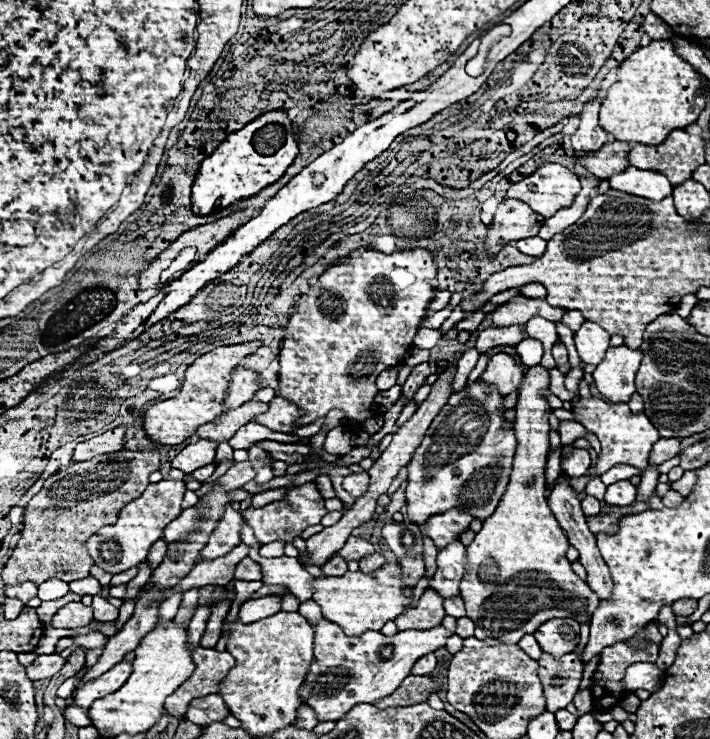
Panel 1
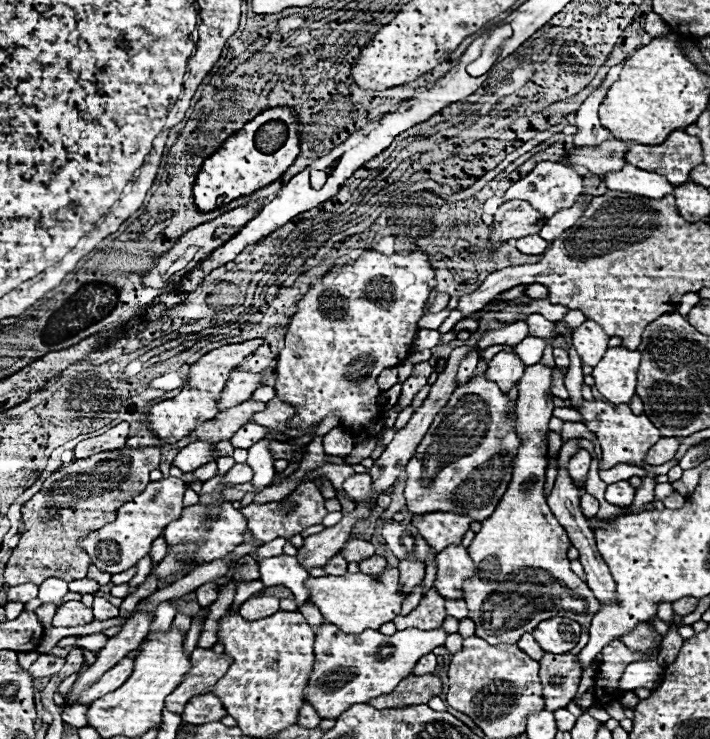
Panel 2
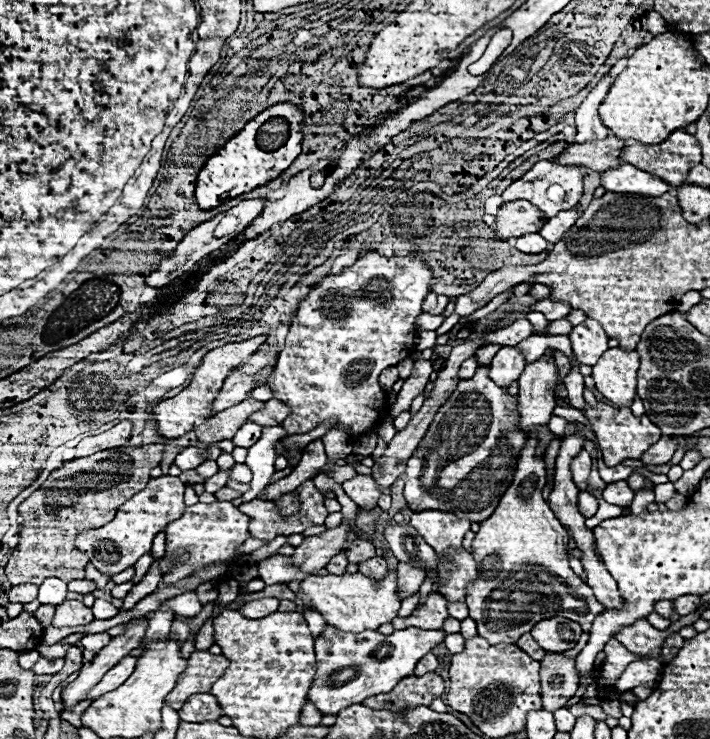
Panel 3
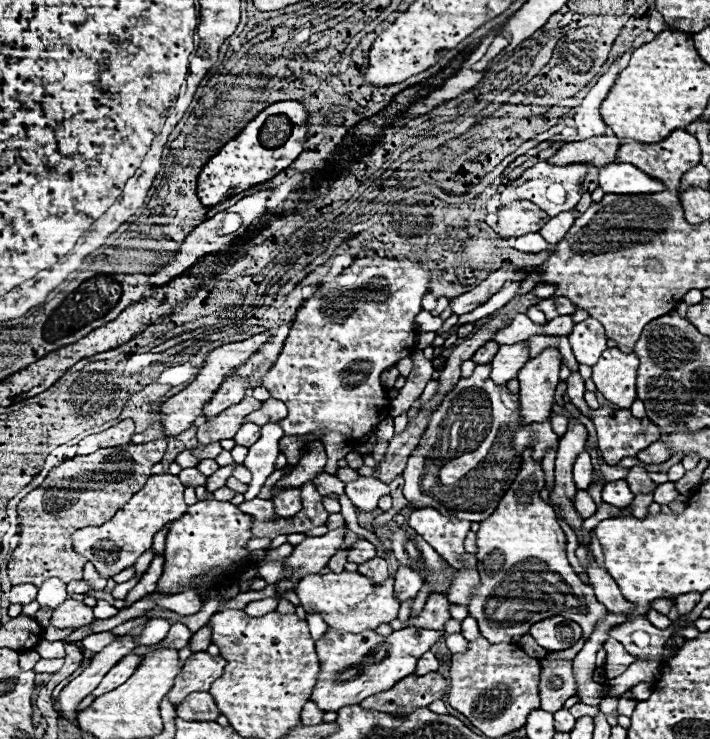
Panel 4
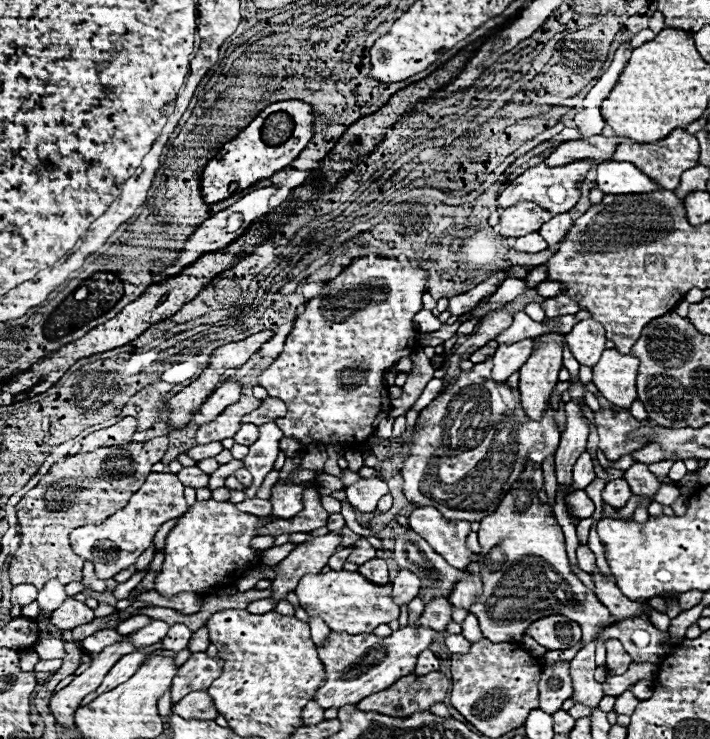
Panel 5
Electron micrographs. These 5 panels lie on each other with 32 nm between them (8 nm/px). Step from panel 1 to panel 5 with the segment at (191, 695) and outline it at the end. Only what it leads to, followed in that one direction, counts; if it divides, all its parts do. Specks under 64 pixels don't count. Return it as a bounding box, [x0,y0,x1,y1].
[172,652,220,702]

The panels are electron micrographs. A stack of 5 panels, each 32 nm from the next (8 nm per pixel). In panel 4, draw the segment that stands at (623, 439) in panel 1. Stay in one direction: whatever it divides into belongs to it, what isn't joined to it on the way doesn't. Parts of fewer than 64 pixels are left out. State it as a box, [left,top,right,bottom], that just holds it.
[590,406,660,464]

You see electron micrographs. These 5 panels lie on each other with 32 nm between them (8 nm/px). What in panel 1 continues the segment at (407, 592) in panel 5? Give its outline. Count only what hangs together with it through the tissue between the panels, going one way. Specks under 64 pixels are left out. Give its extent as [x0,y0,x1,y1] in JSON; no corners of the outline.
[400,558,424,586]

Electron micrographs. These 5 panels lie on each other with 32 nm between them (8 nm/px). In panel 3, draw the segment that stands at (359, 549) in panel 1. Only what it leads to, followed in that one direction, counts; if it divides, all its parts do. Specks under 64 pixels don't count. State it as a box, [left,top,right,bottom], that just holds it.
[346,540,376,562]

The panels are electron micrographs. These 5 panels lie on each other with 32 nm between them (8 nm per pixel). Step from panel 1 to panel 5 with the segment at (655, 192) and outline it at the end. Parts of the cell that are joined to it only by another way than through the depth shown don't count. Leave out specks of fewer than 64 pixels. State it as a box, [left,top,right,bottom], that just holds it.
[596,160,658,194]

